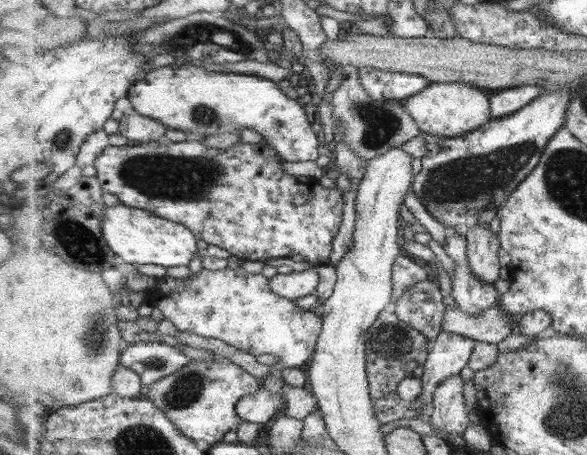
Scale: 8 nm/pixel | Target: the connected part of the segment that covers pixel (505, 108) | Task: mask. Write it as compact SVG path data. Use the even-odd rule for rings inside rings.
M536 84L501 90L490 94L491 110L494 118L503 118L520 111L523 107L536 101L545 90Z

